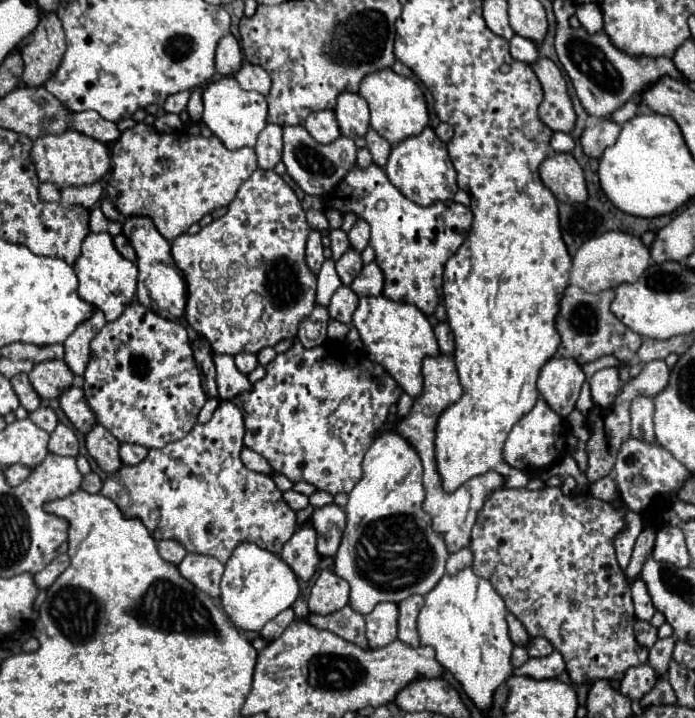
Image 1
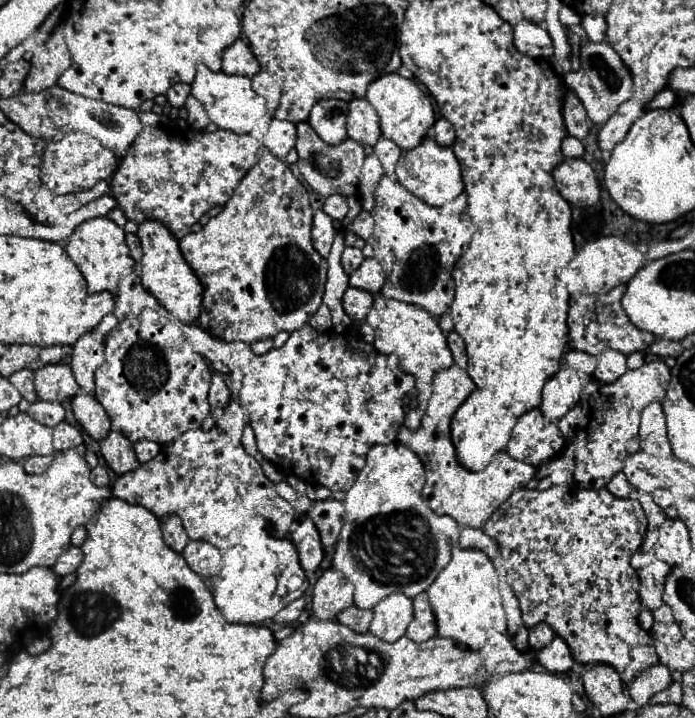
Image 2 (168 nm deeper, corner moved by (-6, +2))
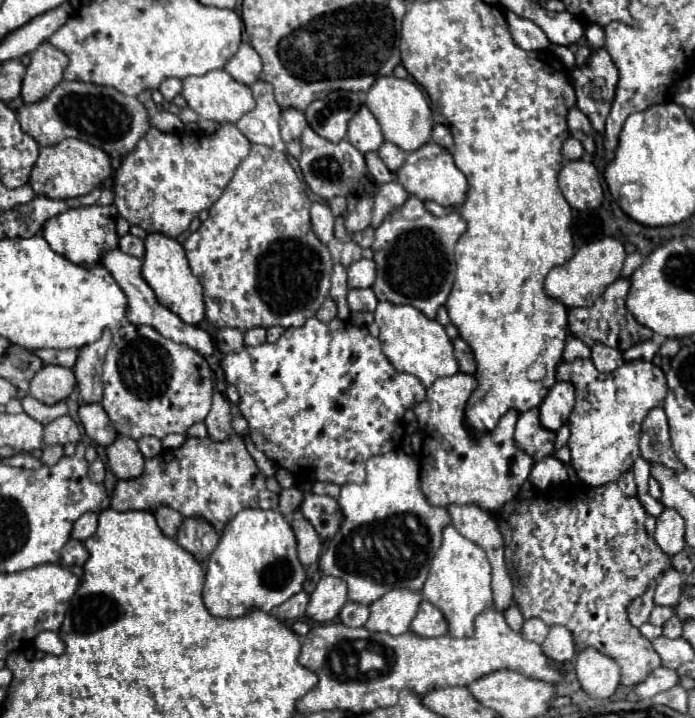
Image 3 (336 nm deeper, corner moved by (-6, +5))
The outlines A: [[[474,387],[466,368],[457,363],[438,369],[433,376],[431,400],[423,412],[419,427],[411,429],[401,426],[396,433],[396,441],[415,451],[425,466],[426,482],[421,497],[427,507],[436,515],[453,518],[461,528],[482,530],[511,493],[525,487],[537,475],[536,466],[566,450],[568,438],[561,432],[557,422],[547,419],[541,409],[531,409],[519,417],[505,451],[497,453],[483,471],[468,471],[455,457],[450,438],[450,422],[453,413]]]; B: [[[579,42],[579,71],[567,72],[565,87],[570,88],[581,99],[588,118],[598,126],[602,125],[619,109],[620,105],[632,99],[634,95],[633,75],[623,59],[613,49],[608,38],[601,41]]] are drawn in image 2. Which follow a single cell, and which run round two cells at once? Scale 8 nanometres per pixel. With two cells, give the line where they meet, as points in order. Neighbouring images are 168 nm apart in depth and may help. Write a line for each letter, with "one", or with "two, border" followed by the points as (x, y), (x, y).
A: two, border (505, 450), (514, 458), (535, 466)
B: one

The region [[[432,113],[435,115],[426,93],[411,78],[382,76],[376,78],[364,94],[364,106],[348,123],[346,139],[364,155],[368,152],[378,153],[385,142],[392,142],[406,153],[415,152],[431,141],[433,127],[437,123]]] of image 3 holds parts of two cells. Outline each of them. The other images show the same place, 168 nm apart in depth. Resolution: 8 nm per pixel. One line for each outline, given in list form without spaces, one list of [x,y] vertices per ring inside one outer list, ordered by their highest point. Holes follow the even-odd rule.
[[[393,75],[376,78],[375,83],[364,94],[364,105],[379,123],[386,142],[392,142],[406,153],[415,152],[431,141],[436,118],[434,108],[424,93],[411,78],[401,79]]]
[[[365,105],[348,123],[346,139],[364,155],[368,152],[378,153],[379,148],[386,142],[377,119]]]

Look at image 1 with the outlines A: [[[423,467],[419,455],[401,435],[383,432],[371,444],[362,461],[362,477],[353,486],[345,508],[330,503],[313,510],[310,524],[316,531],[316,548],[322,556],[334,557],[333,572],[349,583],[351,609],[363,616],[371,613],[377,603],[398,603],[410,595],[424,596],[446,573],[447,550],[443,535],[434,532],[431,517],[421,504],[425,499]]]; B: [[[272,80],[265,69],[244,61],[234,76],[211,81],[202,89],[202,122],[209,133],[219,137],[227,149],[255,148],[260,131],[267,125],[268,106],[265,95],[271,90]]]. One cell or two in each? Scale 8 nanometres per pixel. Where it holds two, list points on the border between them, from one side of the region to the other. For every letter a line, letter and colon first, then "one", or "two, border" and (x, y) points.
A: two, border (344, 508), (344, 530), (334, 556)
B: two, border (234, 75), (237, 83), (244, 89), (256, 90), (264, 96)

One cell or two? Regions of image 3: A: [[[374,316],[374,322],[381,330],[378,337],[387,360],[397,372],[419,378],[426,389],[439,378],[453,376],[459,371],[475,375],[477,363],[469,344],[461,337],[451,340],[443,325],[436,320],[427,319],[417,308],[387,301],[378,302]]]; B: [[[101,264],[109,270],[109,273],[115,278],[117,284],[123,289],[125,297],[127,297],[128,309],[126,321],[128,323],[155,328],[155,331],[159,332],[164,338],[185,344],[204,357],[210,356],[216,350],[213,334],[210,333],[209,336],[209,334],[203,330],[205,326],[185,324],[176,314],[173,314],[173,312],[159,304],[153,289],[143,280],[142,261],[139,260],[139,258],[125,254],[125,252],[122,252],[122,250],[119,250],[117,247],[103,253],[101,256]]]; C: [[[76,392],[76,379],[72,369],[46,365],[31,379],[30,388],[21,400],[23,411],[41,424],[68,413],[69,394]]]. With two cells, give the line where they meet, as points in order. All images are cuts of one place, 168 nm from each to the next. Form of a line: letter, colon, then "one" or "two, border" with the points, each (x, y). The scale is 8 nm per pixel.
A: two, border (452, 340), (453, 354), (459, 370)
B: one
C: two, border (27, 392), (47, 405), (62, 400), (66, 401)

